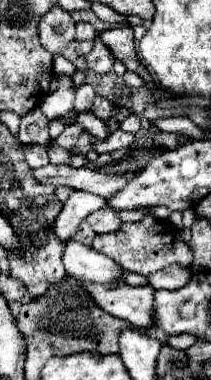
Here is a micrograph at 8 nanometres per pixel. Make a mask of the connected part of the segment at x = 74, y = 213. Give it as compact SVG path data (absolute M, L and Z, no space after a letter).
M74 191L70 195L70 199L64 203L60 215L56 217L56 223L54 223L56 235L62 241L70 241L72 235L76 233L78 225L84 221L84 217L102 207L106 207L104 197L96 197L96 195L90 195L84 191Z

